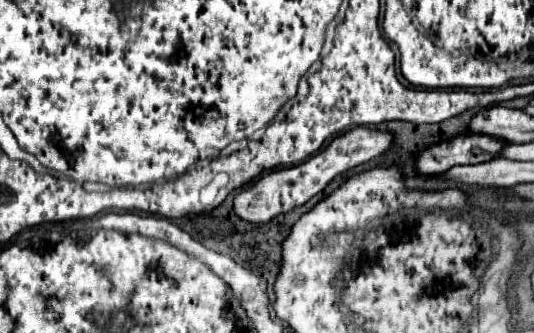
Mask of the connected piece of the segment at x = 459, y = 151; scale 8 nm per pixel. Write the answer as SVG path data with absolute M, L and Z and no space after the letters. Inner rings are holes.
M493 135L455 137L439 143L417 155L417 169L421 173L445 173L455 165L477 165L495 159L509 143Z

